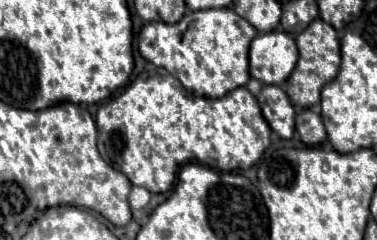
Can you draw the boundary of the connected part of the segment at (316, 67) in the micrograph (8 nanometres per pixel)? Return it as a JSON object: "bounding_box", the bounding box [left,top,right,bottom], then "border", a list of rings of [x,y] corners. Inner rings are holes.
{"bounding_box":[285,19,341,109],"border":[[[315,19],[303,33],[295,37],[297,47],[299,47],[299,61],[295,71],[289,75],[285,81],[285,93],[289,95],[291,103],[301,109],[309,109],[321,101],[321,89],[325,83],[333,81],[339,73],[341,65],[341,43],[337,31],[327,25],[323,19]]]}

